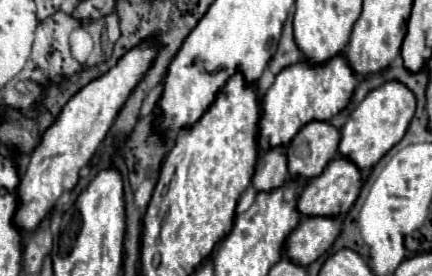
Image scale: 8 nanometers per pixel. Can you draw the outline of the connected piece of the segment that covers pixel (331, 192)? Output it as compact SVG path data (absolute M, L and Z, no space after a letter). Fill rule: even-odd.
M339 157L339 159L331 161L319 177L311 179L305 185L301 197L297 199L297 211L303 217L333 217L333 219L339 219L355 203L359 189L361 189L361 179L363 179L361 171L351 161Z

